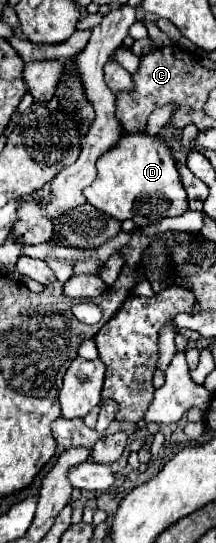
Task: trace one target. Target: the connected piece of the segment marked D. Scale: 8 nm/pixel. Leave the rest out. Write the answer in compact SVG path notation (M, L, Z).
M124 131L120 143L98 157L96 179L84 189L84 195L90 205L106 215L118 221L132 219L138 227L158 223L166 217L178 217L188 211L186 191L182 187L172 149L168 149L160 135L148 133Z

